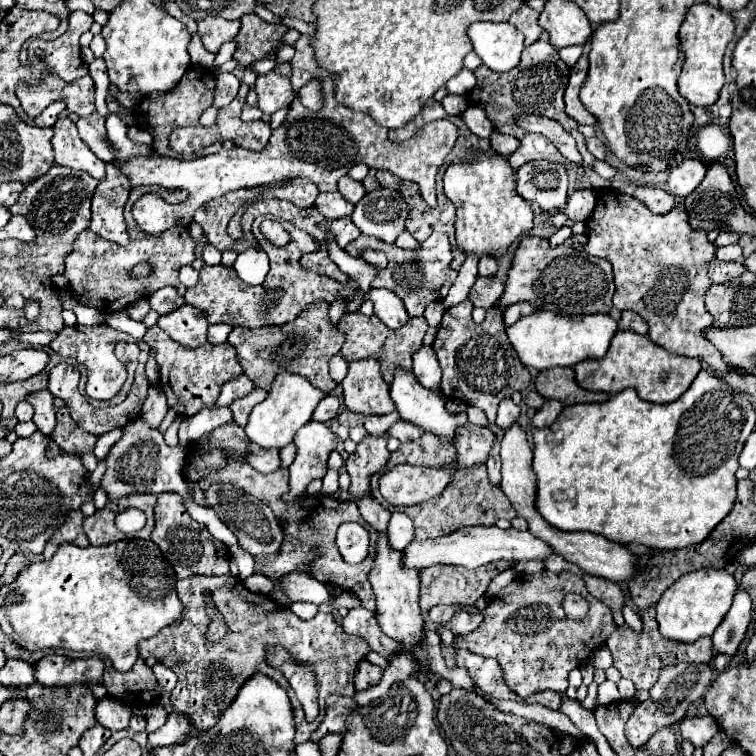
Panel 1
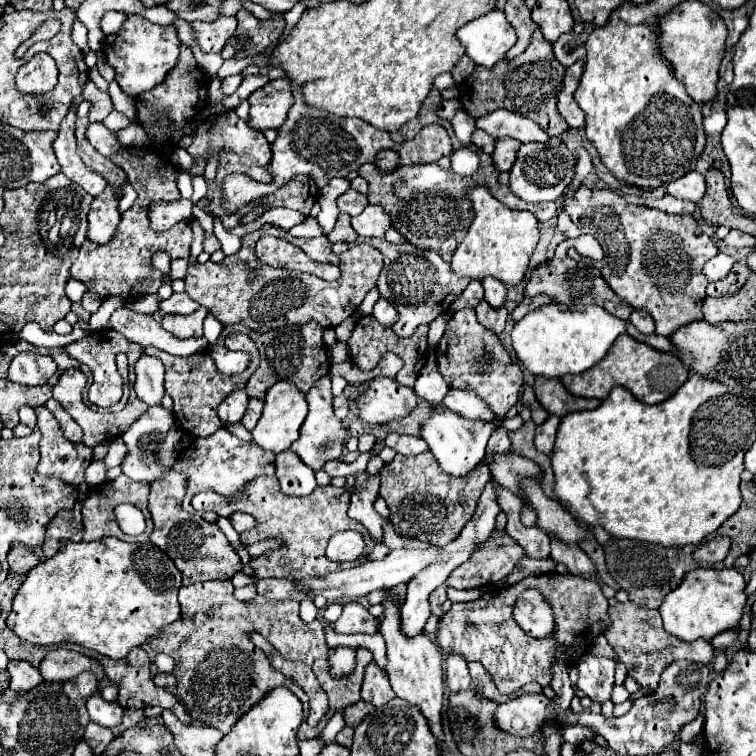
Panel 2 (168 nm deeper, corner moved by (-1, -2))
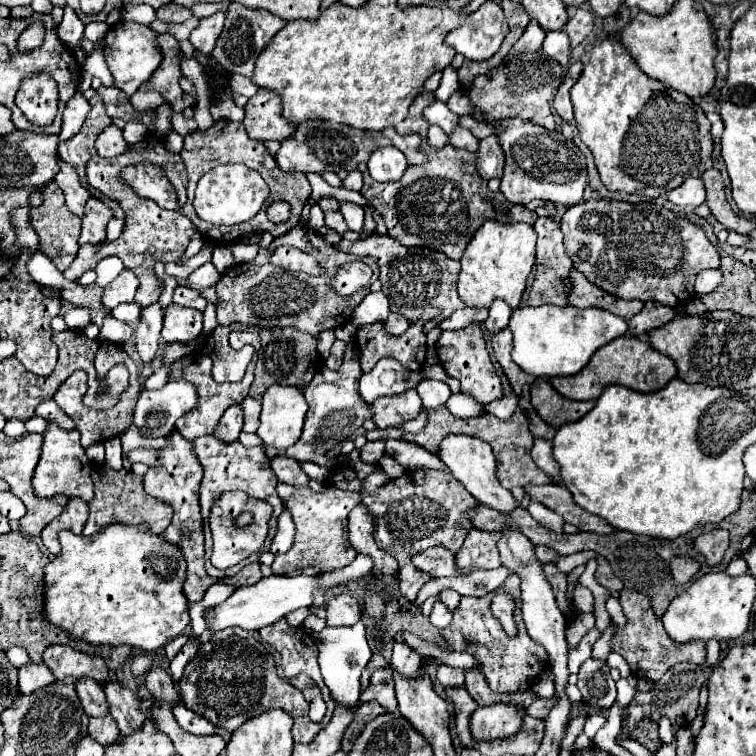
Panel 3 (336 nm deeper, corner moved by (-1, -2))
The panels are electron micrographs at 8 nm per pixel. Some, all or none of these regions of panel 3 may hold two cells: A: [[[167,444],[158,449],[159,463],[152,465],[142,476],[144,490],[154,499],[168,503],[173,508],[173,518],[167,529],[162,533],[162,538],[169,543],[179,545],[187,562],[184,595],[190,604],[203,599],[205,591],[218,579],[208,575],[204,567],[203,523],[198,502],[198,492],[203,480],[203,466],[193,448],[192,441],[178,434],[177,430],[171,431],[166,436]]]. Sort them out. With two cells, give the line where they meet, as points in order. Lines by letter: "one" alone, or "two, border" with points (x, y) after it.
A: one

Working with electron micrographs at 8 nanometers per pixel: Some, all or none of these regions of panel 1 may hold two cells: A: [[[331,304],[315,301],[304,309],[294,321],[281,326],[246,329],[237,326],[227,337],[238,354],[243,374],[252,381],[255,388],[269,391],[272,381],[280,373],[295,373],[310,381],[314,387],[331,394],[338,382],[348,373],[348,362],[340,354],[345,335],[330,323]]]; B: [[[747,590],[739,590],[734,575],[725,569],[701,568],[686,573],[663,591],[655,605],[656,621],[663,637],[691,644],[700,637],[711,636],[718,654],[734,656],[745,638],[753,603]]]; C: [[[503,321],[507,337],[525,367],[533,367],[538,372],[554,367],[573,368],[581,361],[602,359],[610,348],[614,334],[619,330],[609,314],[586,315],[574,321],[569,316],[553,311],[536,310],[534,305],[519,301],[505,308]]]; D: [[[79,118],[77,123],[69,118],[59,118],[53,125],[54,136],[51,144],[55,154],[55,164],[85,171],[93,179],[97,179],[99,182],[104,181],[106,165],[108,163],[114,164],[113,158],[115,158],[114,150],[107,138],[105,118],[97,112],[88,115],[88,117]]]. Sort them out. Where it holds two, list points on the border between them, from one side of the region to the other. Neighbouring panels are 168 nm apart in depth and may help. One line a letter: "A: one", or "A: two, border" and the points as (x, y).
A: two, border (338, 351), (328, 362), (329, 376), (337, 383)
B: two, border (739, 590), (733, 595), (728, 611), (711, 636)
C: two, border (537, 310), (525, 314), (506, 327)
D: two, border (75, 123), (81, 140), (101, 160), (107, 163)

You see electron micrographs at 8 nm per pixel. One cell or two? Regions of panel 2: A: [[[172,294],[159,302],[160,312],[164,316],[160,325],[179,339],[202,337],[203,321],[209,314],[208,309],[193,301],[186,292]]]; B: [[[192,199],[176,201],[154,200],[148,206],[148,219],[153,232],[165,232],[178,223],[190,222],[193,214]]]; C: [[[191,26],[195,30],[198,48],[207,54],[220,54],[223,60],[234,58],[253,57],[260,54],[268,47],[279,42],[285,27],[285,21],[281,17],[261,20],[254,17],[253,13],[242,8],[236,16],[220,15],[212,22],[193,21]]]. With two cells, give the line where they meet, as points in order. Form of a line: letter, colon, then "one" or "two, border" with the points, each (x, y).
A: two, border (200, 306), (188, 314), (170, 313), (164, 316)
B: one
C: two, border (236, 16), (236, 28), (220, 53)

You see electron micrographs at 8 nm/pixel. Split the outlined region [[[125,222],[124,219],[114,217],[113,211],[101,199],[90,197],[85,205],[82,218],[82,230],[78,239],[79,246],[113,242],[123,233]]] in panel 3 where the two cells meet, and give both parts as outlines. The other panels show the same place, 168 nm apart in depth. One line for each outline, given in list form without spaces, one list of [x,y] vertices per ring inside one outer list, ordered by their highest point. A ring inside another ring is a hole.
[[[90,197],[85,205],[82,218],[82,230],[78,239],[79,246],[83,244],[97,245],[104,242],[107,223],[113,216],[113,211],[101,199]]]
[[[111,217],[109,219],[109,223],[107,223],[107,232],[106,238],[103,240],[104,242],[113,242],[114,240],[118,239],[123,233],[123,229],[125,227],[125,220],[124,219],[117,219],[117,217]]]

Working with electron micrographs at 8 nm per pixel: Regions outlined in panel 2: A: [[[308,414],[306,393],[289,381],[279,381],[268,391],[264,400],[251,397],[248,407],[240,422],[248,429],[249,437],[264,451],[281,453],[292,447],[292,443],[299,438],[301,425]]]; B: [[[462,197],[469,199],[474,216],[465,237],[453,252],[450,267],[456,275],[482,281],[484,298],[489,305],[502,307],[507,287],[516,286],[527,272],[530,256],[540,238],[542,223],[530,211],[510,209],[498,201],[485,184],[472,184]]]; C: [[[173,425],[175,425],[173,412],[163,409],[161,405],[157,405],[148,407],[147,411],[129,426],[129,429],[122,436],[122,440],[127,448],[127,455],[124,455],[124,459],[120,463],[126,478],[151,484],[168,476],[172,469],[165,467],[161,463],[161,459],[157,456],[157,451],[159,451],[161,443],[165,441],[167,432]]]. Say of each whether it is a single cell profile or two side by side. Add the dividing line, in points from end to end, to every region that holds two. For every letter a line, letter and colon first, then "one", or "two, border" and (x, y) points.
A: two, border (264, 400), (258, 421), (249, 433)
B: two, border (481, 280), (486, 275), (495, 276), (507, 286)
C: one

